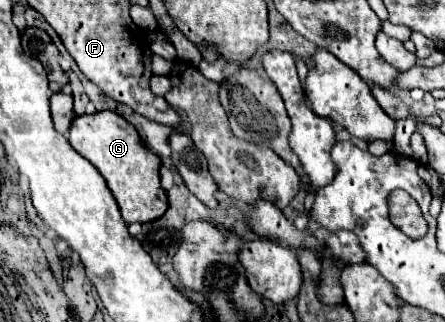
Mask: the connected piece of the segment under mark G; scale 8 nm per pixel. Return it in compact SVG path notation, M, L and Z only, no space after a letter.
M101 111L93 115L75 117L67 133L67 139L71 147L79 151L79 155L83 155L87 161L91 161L97 167L97 171L103 175L107 187L111 189L121 209L121 217L127 225L149 223L167 211L167 197L159 185L161 161L155 153L151 153L143 145L133 125L129 125L121 115L111 111Z

